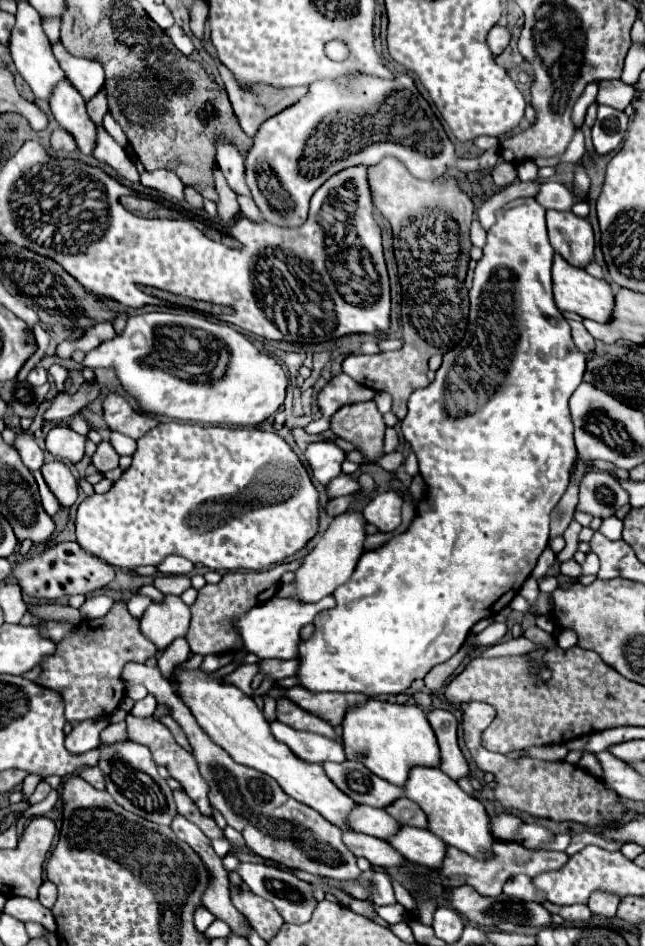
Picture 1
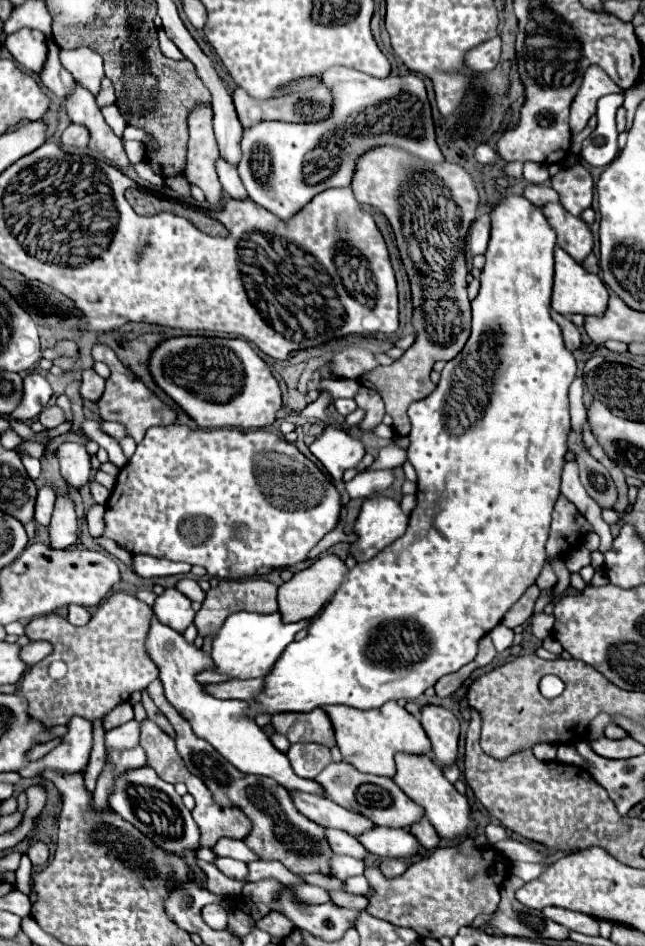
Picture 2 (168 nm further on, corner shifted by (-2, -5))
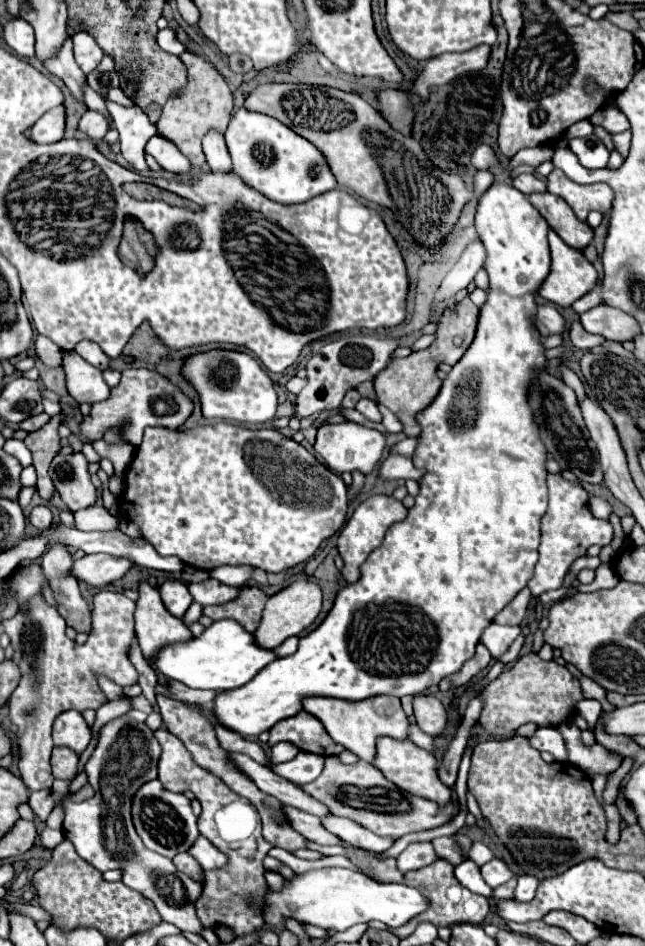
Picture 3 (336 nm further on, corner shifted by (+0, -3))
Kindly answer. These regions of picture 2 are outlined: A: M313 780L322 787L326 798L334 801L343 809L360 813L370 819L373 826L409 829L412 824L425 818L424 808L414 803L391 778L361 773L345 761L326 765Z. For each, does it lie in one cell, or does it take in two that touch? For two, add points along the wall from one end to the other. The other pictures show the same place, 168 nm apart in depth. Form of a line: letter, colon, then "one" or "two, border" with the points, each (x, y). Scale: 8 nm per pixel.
A: one

